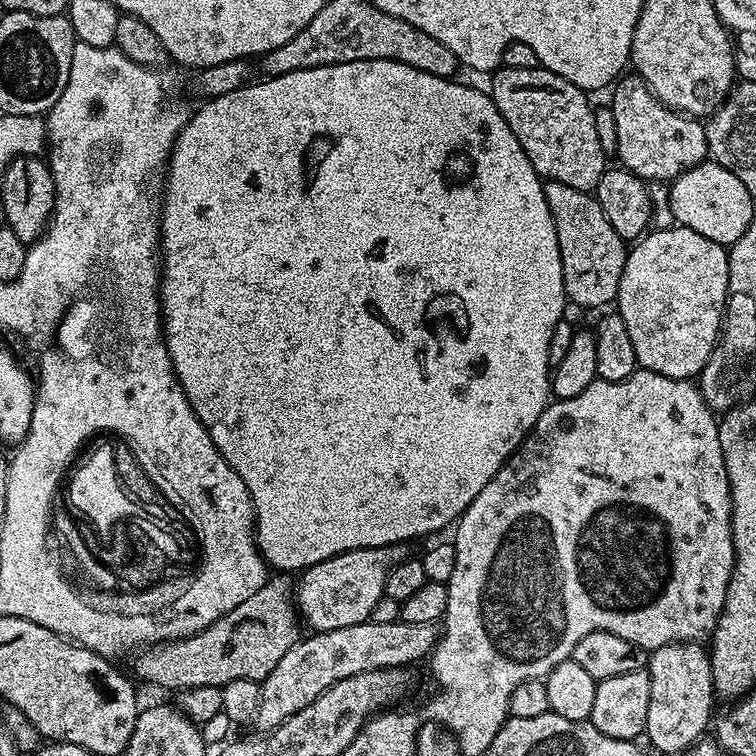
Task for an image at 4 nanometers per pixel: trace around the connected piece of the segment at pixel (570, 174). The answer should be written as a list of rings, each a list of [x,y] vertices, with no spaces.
[[[501,66],[491,73],[492,88],[490,95],[498,106],[502,118],[506,118],[506,126],[514,130],[514,138],[522,146],[526,158],[534,166],[534,170],[545,181],[562,182],[574,190],[592,192],[598,186],[598,178],[602,178],[606,167],[606,154],[602,150],[602,142],[598,142],[598,126],[594,104],[591,104],[589,93],[574,86],[574,82],[566,82],[558,74],[548,68],[507,68]]]

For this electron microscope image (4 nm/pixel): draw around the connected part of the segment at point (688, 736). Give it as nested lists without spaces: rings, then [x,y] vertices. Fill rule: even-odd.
[[[699,643],[667,644],[651,649],[646,660],[650,678],[650,710],[646,714],[646,740],[660,752],[682,754],[709,731],[714,716],[712,667],[709,649]]]

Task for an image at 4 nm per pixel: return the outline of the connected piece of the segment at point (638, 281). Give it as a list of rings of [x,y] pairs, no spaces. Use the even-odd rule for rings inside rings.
[[[673,226],[668,229],[657,228],[649,231],[643,238],[635,241],[627,249],[622,266],[622,278],[618,282],[618,294],[614,301],[615,307],[620,313],[622,322],[626,322],[626,331],[630,334],[630,343],[634,346],[637,365],[645,372],[662,374],[666,378],[675,380],[692,380],[699,377],[700,372],[706,366],[710,354],[716,349],[716,342],[720,339],[722,331],[722,317],[728,303],[728,253],[725,245],[718,242],[710,242],[710,238],[702,238],[702,234],[694,234],[694,230]]]

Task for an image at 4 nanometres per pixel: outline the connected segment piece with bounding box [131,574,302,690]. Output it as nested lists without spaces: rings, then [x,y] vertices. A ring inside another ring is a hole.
[[[276,574],[264,583],[262,590],[258,590],[251,598],[246,598],[242,606],[234,606],[230,614],[206,626],[206,630],[181,640],[167,640],[165,644],[150,644],[139,649],[131,657],[131,660],[133,659],[131,675],[137,681],[145,680],[148,684],[157,684],[160,688],[176,688],[175,690],[194,686],[214,686],[221,689],[224,685],[238,679],[262,682],[268,677],[270,670],[274,670],[274,666],[282,662],[286,650],[290,650],[300,641],[302,638],[300,628],[302,629],[302,622],[294,605],[293,581],[287,575]]]

